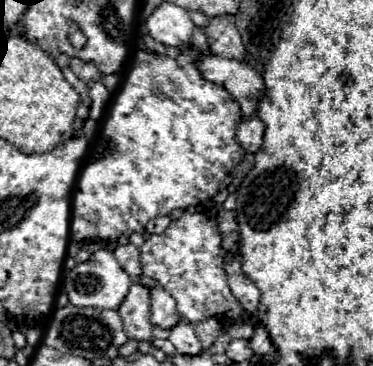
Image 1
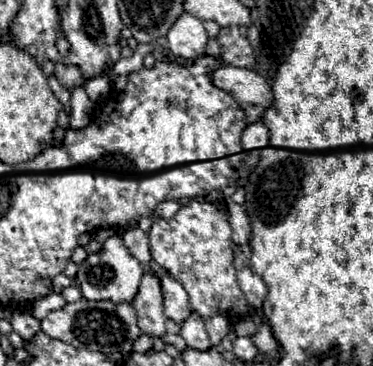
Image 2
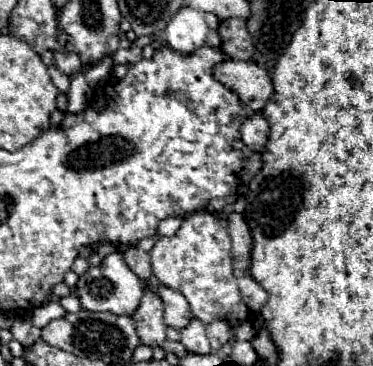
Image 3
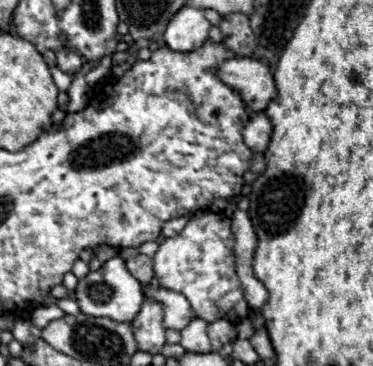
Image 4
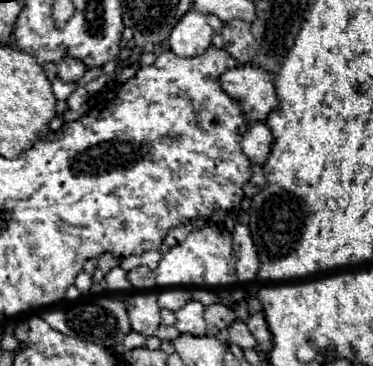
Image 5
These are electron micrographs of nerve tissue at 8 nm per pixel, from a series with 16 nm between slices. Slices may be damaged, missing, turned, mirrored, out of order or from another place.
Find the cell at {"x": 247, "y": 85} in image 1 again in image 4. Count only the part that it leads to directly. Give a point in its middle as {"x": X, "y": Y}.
{"x": 253, "y": 81}

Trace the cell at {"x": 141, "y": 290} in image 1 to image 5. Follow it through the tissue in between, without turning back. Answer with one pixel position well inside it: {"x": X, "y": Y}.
{"x": 144, "y": 314}

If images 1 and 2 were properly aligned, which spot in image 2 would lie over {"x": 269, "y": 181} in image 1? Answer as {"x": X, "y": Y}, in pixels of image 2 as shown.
{"x": 276, "y": 174}

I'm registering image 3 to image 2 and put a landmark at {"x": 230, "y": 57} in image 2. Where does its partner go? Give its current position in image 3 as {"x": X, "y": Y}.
{"x": 229, "y": 50}

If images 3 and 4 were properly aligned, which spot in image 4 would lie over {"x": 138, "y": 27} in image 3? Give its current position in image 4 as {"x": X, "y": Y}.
{"x": 136, "y": 30}

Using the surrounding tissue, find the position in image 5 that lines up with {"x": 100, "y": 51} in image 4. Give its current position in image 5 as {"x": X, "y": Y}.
{"x": 104, "y": 59}

